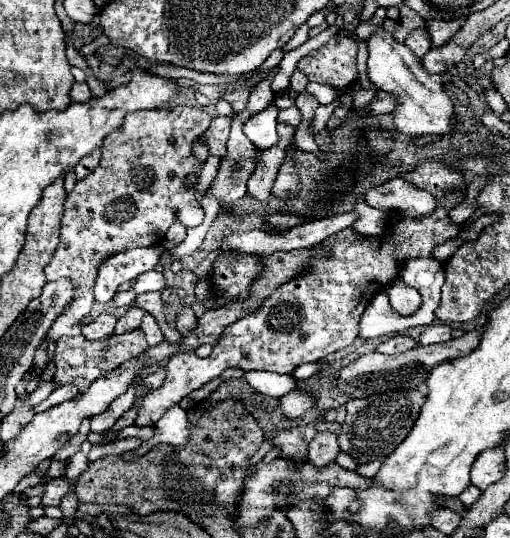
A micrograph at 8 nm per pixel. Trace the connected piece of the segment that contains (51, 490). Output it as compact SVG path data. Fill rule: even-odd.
M46 482L46 492L44 492L44 500L42 504L44 506L60 506L62 498L70 492L72 488L72 482Z

